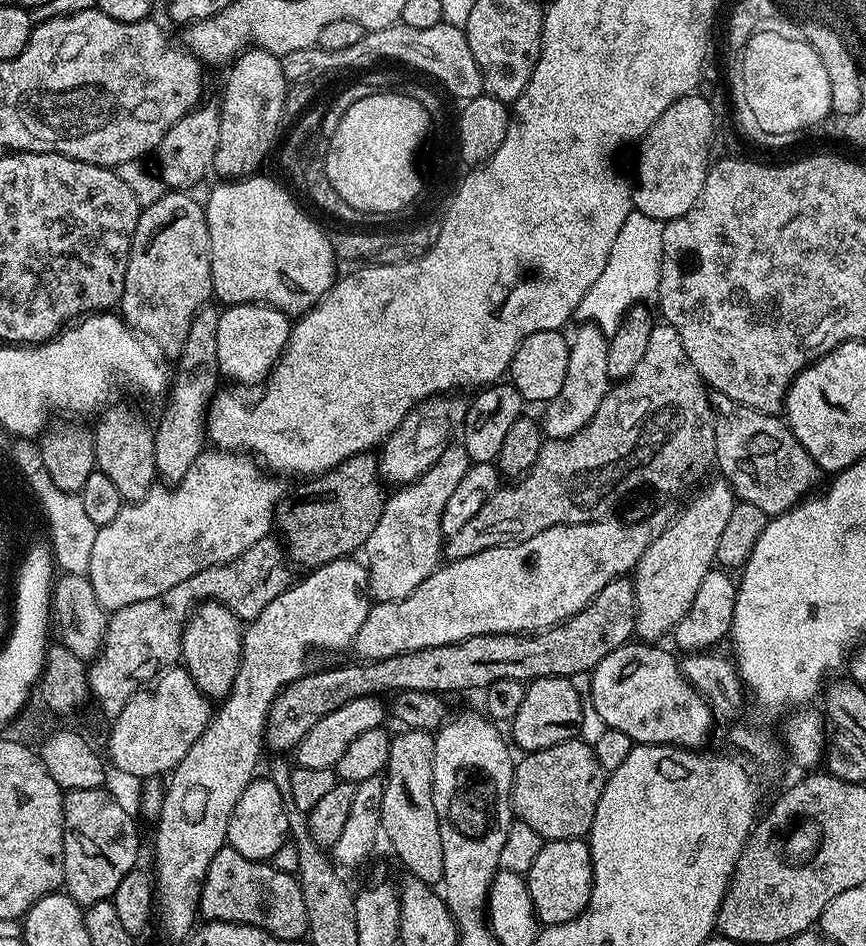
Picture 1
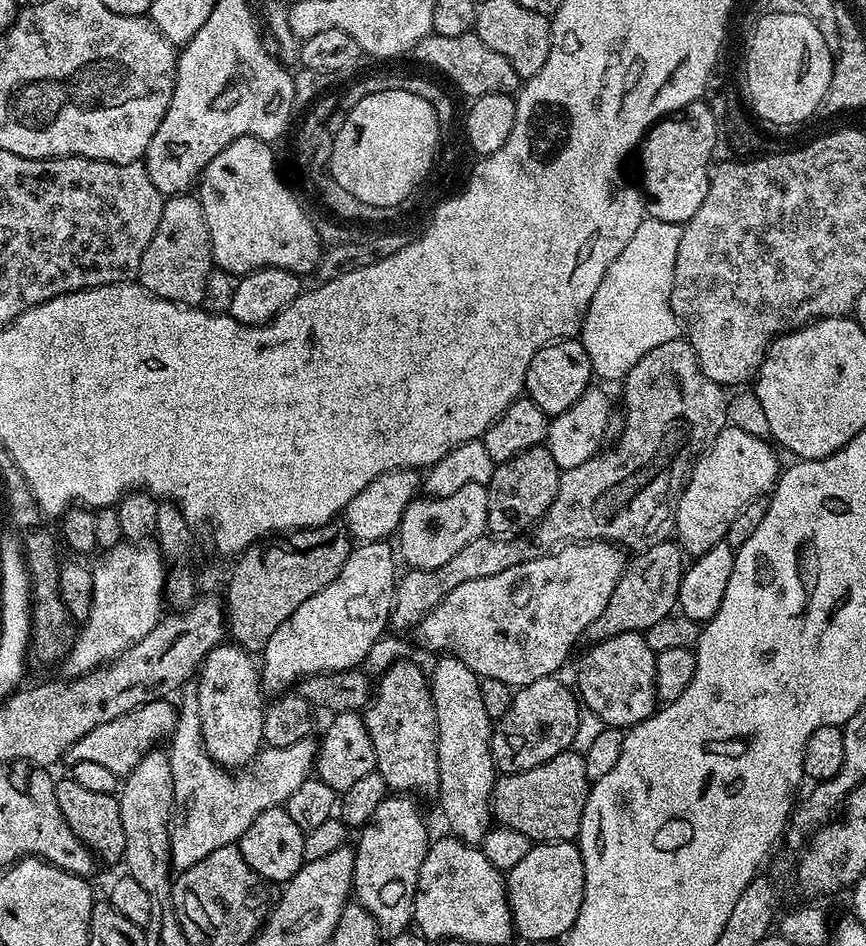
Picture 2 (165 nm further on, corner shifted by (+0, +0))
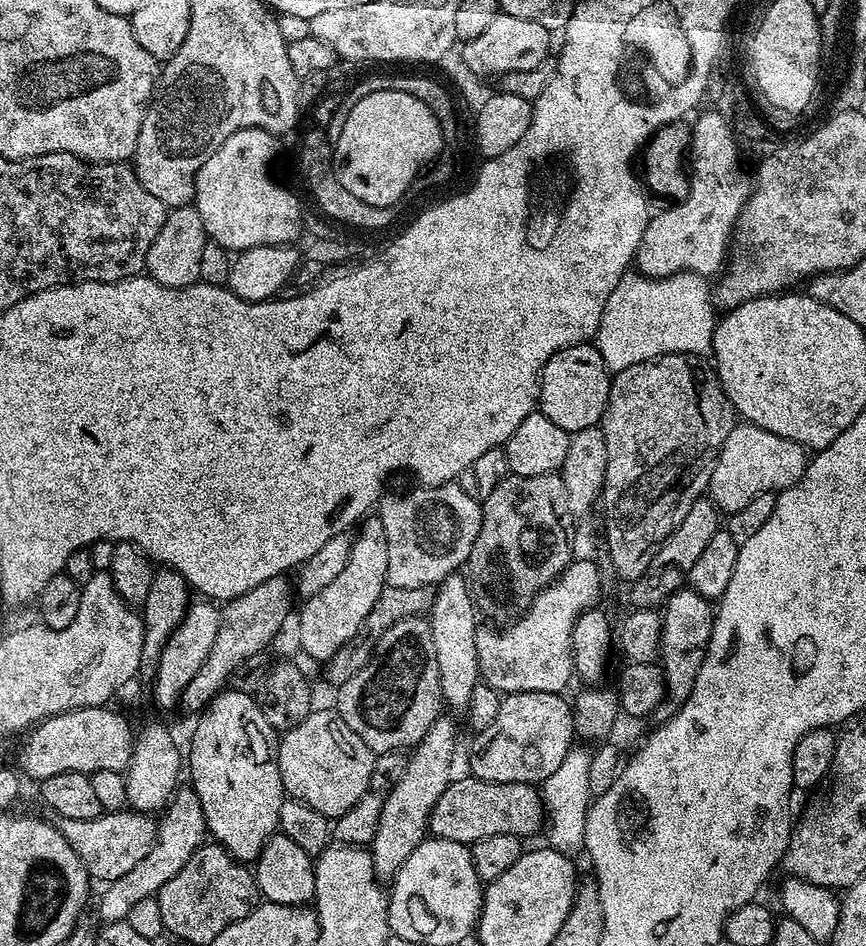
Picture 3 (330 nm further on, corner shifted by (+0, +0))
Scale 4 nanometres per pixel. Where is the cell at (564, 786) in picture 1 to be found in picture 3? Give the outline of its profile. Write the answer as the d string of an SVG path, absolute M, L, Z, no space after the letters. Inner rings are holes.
M471 774L465 777L465 780L453 779L442 798L438 798L432 807L428 819L428 830L432 836L470 846L478 842L478 838L486 838L490 834L509 832L527 838L545 827L546 813L539 787L522 782L486 782Z

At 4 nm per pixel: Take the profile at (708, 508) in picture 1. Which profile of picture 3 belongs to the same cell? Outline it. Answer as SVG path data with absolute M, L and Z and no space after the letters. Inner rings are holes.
M737 422L732 425L730 434L726 434L726 442L722 442L720 455L712 466L707 495L721 513L737 512L753 498L758 498L758 494L779 494L794 486L803 478L809 459L809 453L798 442L782 438L778 434L770 434L770 430L762 430L762 426L757 424Z

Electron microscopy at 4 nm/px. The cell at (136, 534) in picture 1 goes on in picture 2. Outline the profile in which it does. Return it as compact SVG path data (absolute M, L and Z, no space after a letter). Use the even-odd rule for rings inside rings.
M122 542L118 546L107 549L104 556L92 568L94 578L94 598L90 606L90 614L78 628L78 635L68 657L62 662L63 675L68 678L84 676L95 668L103 668L115 656L122 655L134 642L146 638L150 630L162 619L160 607L165 607L164 578L166 561L160 555L160 549L152 542Z

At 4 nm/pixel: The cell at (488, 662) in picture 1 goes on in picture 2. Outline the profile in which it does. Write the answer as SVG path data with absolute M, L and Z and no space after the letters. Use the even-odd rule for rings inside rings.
M671 539L635 553L625 563L624 573L620 576L618 586L614 586L614 594L610 594L610 602L606 610L602 610L602 614L598 614L594 622L590 622L586 633L587 639L599 642L627 632L644 634L655 623L662 622L663 619L673 615L677 607L676 599L685 567L685 553L679 543Z

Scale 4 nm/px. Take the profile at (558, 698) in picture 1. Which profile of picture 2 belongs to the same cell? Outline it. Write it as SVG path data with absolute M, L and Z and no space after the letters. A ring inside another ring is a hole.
M547 676L515 689L512 705L504 717L495 721L492 730L492 761L501 773L525 772L572 748L582 704L569 688L560 678Z

